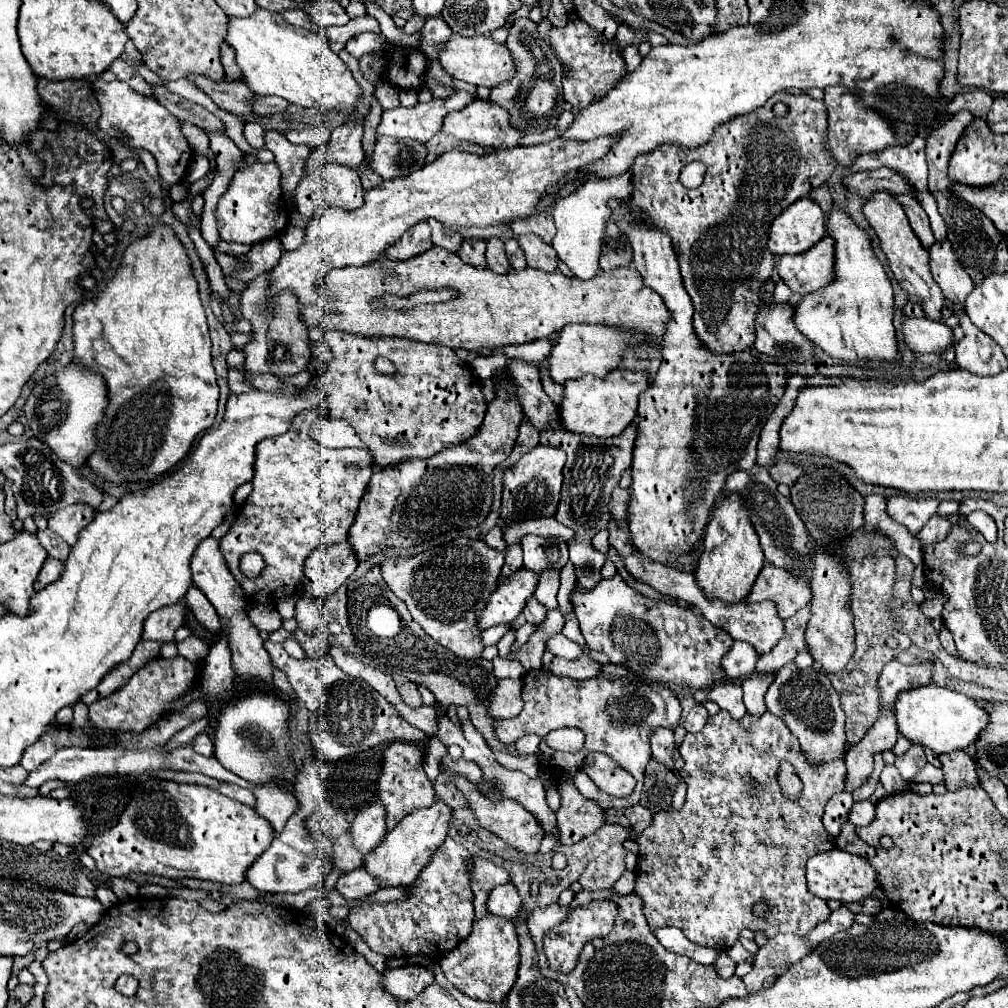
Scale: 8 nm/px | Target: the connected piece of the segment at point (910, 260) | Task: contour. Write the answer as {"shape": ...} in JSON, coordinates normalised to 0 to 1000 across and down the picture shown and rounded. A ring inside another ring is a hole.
{"shape":[[[870,190],[868,194],[864,194],[858,204],[856,204],[856,212],[862,218],[862,222],[868,226],[872,238],[874,238],[874,248],[878,250],[882,264],[888,272],[888,278],[894,282],[894,286],[916,304],[916,310],[922,317],[934,317],[936,312],[936,302],[938,302],[938,294],[932,288],[932,282],[926,278],[924,266],[922,266],[922,248],[912,240],[912,236],[908,234],[908,230],[902,224],[902,218],[896,210],[896,206],[888,200],[888,196],[880,190]]]}

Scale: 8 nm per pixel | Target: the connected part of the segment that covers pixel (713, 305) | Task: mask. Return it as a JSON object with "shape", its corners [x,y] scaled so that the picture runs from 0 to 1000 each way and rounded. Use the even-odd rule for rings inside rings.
{"shape":[[[781,91],[765,95],[753,109],[737,117],[713,125],[707,139],[689,149],[654,145],[650,151],[634,153],[626,167],[626,212],[666,234],[680,288],[689,304],[688,323],[703,347],[729,349],[747,343],[753,288],[765,278],[769,266],[769,254],[761,248],[765,220],[781,204],[818,183],[828,165],[828,157],[820,153],[816,99]],[[769,101],[783,105],[781,117],[767,113]],[[686,159],[701,163],[699,181],[689,188],[674,181],[674,169]]]}

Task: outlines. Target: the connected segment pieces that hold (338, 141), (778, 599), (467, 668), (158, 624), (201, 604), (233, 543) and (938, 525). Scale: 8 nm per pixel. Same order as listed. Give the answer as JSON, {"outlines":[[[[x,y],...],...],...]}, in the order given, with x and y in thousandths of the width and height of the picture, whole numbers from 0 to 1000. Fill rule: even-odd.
{"outlines":[[[[360,117],[346,119],[328,131],[326,143],[309,151],[305,169],[314,169],[320,161],[336,161],[348,167],[356,167],[362,159],[362,151],[358,147],[360,135]]],[[[759,558],[753,573],[749,575],[749,581],[745,589],[741,591],[741,597],[757,597],[767,595],[771,599],[775,613],[785,613],[791,605],[801,601],[805,597],[805,581],[803,575],[795,569],[789,571],[783,565],[765,562],[765,558]]],[[[370,571],[370,589],[356,589],[356,575],[346,579],[344,585],[344,607],[346,607],[346,623],[350,627],[352,639],[358,645],[358,653],[362,659],[382,667],[382,669],[400,669],[402,673],[406,673],[412,679],[420,679],[424,681],[438,702],[445,702],[445,700],[463,700],[467,714],[473,722],[473,726],[481,732],[481,736],[491,744],[491,746],[499,746],[499,748],[507,748],[507,750],[515,750],[511,738],[507,740],[499,740],[499,736],[495,736],[495,732],[491,732],[491,712],[485,706],[485,698],[489,692],[489,685],[493,683],[493,673],[489,671],[489,661],[485,655],[481,653],[455,653],[451,649],[447,649],[447,645],[436,641],[414,617],[398,613],[398,627],[392,633],[378,633],[372,627],[366,625],[364,621],[364,609],[370,601],[374,599],[382,599],[388,601],[392,607],[400,607],[402,599],[398,595],[394,595],[386,581],[380,577],[380,573],[372,573]]],[[[172,599],[166,603],[160,603],[156,607],[152,607],[146,615],[144,615],[144,623],[142,623],[142,635],[156,635],[156,637],[168,637],[174,629],[174,625],[180,621],[182,617],[182,599]]],[[[188,581],[186,589],[184,589],[184,595],[189,603],[189,607],[193,609],[193,613],[209,627],[217,627],[219,625],[219,615],[217,615],[217,609],[215,605],[207,599],[207,595],[203,593],[203,589],[193,583],[193,581]]],[[[316,405],[299,407],[285,431],[265,435],[253,442],[251,488],[241,498],[235,518],[217,536],[227,567],[235,573],[243,593],[251,593],[251,599],[273,603],[277,595],[291,591],[301,577],[305,552],[320,540],[344,536],[356,496],[370,470],[370,454],[364,446],[326,446],[309,435],[314,411]],[[245,548],[255,548],[263,556],[263,563],[255,573],[245,573],[237,563],[237,556]]],[[[926,510],[924,516],[920,518],[920,522],[910,530],[910,536],[914,538],[914,542],[926,542],[928,538],[934,538],[941,526],[943,526],[941,512]]]]}

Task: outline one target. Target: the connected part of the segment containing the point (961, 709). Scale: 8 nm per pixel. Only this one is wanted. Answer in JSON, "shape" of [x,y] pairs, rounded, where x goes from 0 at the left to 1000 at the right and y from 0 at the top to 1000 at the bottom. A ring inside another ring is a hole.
{"shape":[[[930,679],[912,681],[908,685],[892,688],[886,704],[892,728],[904,734],[906,738],[924,742],[928,748],[961,742],[971,730],[971,726],[979,720],[979,706],[967,694],[947,685],[934,683]]]}

